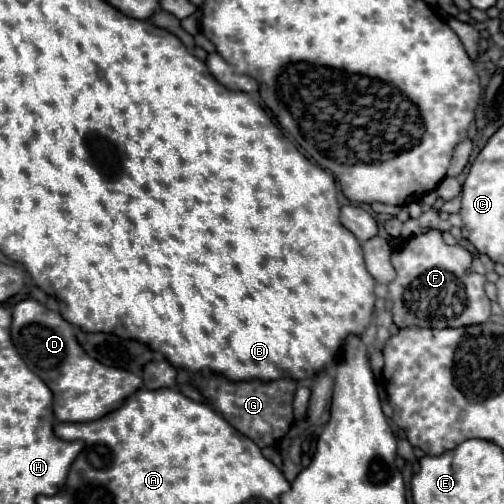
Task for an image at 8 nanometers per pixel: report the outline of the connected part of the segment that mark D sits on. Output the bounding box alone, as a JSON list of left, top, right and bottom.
[12,298,142,422]

